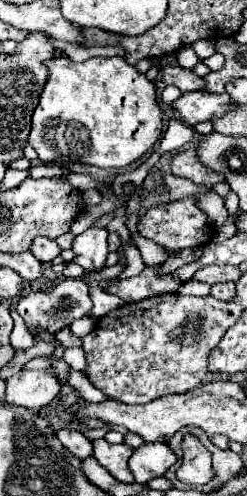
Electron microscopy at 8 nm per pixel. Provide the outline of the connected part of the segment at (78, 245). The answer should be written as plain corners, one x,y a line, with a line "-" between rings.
91,225
85,233
77,235
73,241
73,253
75,263
79,263
83,269
103,269
105,257
107,257
107,235
109,231
105,227

